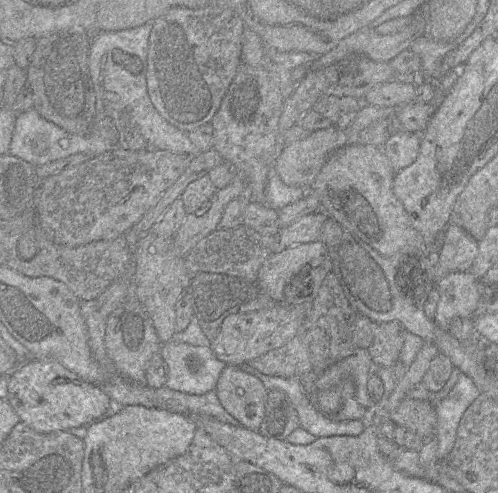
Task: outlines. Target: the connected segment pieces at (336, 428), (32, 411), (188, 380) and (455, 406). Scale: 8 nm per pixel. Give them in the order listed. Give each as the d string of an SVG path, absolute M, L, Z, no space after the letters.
M249 364L241 367L245 372L259 378L268 391L283 391L295 407L300 427L315 437L326 436L358 436L368 425L364 420L338 421L318 410L313 402L312 396L308 393L301 380L297 378L284 378L270 376L254 369Z
M31 358L15 368L8 381L8 403L21 422L40 433L69 431L72 428L88 426L106 413L110 400L101 386L83 381L53 360Z
M170 340L160 347L159 353L168 369L165 386L186 394L202 395L214 390L222 370L227 366L215 356L210 347L192 346Z
M455 367L444 388L434 395L436 425L433 434L437 440L436 461L452 450L462 415L479 395L480 391L473 381Z

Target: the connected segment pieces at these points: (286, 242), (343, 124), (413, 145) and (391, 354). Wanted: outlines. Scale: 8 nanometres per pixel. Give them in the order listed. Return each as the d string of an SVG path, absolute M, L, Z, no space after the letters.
M316 211L300 217L298 220L281 228L276 236L274 252L301 243L320 239L323 225L328 216L322 211Z
M324 95L318 98L312 108L329 119L335 127L346 130L363 107L363 102L353 97Z
M398 132L391 135L383 145L383 151L396 173L411 166L417 160L420 152L421 135Z
M398 321L379 324L374 340L368 348L373 362L373 371L376 367L392 367L398 360L407 331Z

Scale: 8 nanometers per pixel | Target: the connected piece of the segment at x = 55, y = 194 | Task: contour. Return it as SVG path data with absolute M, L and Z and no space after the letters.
M117 149L41 181L34 194L39 225L55 244L78 247L123 236L181 176L192 156L164 150Z

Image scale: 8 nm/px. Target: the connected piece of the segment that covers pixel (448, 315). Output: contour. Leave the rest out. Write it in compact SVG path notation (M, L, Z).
M471 271L452 272L435 284L439 301L434 322L439 327L447 329L456 317L472 317L480 301L477 280Z

